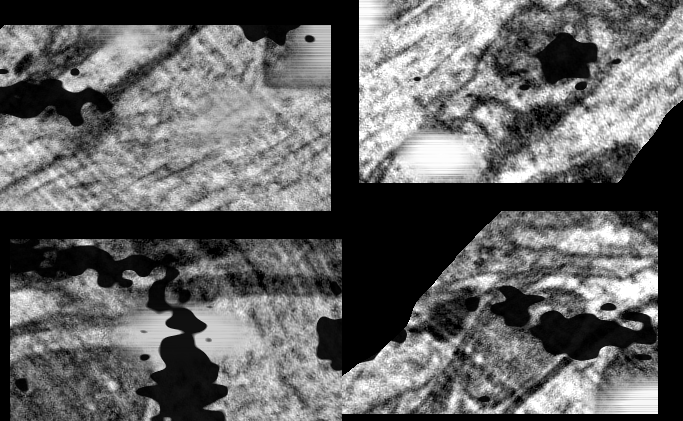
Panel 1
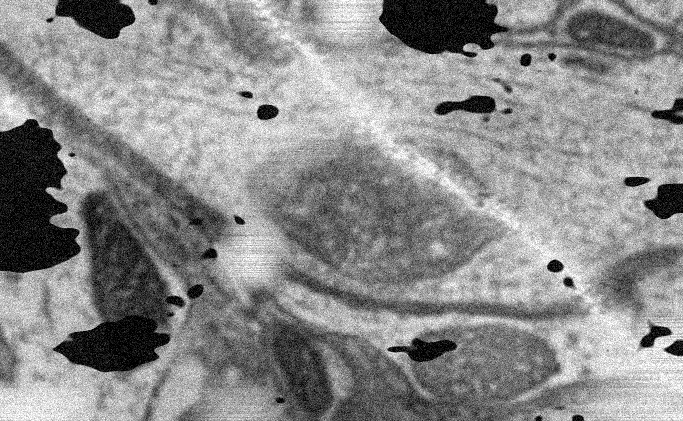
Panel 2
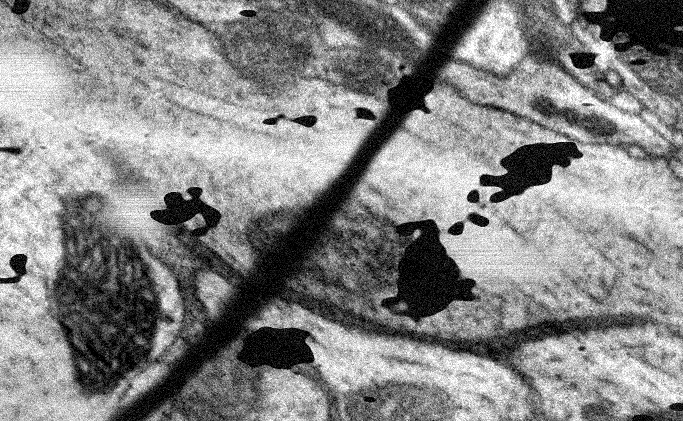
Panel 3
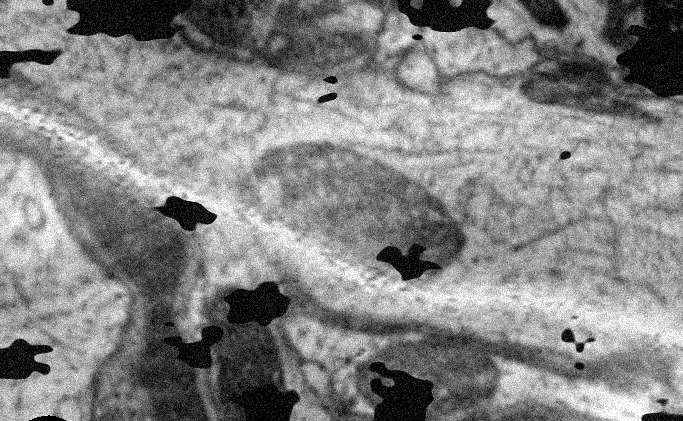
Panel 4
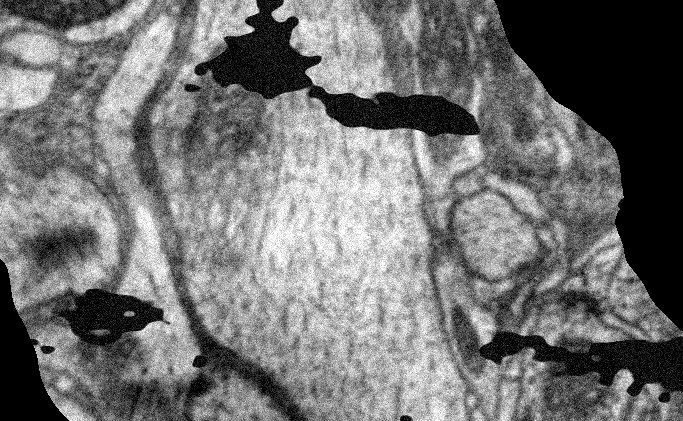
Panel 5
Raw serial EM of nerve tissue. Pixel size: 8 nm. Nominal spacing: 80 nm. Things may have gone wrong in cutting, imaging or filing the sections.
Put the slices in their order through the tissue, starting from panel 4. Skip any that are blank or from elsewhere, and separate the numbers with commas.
4, 1, 2, 3, 5

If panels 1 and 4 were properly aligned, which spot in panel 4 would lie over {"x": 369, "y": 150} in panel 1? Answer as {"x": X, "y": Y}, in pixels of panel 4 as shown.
{"x": 506, "y": 92}

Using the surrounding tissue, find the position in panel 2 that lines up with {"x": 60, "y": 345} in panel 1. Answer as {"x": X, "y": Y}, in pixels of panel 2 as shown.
{"x": 323, "y": 265}

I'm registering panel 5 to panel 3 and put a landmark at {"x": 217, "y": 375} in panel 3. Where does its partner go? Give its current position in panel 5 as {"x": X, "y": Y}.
{"x": 37, "y": 156}

